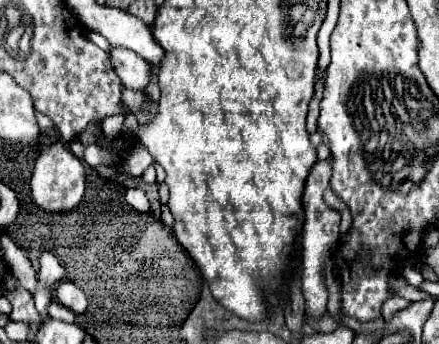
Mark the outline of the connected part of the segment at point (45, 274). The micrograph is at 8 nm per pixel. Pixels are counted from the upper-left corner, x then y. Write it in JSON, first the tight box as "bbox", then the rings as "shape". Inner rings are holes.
{"bbox":[34,251,64,323],"shape":[[[42,251],[40,253],[40,269],[38,269],[38,289],[34,293],[34,301],[36,301],[36,309],[40,313],[40,323],[46,323],[48,317],[48,305],[52,299],[52,291],[56,287],[56,283],[60,283],[64,279],[64,267],[58,263],[58,259],[50,253],[50,251]]]}

